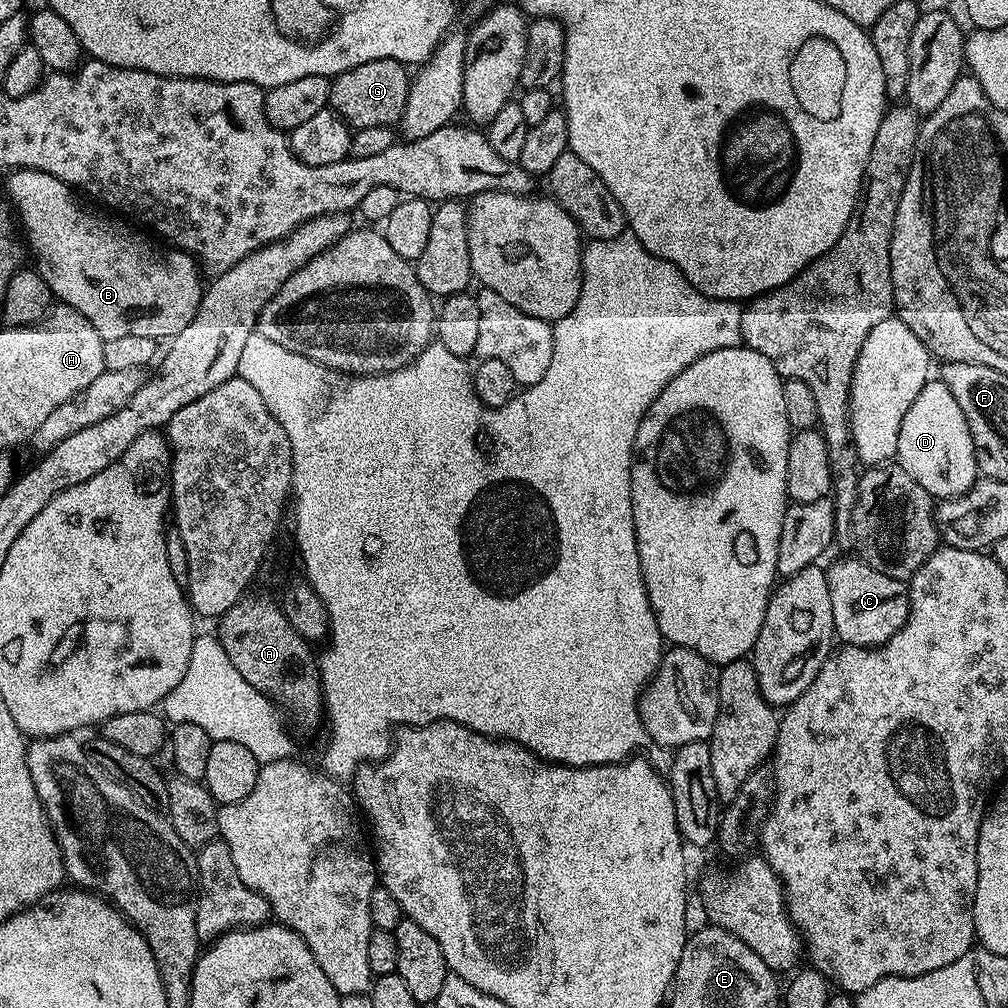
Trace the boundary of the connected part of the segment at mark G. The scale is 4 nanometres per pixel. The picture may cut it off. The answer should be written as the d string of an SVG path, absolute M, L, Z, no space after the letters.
M382 58L341 72L331 81L328 103L353 130L366 126L396 126L406 110L409 83L410 72L405 65Z

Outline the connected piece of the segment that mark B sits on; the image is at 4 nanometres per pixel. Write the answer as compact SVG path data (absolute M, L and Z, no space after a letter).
M18 168L7 173L7 199L18 213L26 248L36 259L35 271L46 282L53 297L59 303L78 310L98 330L103 340L123 338L139 334L142 338L159 341L160 336L177 336L194 318L204 297L206 287L202 279L202 268L196 257L181 252L175 246L152 249L152 244L139 232L139 227L123 219L111 220L100 212L91 212L76 201L77 193L66 182L33 168Z

